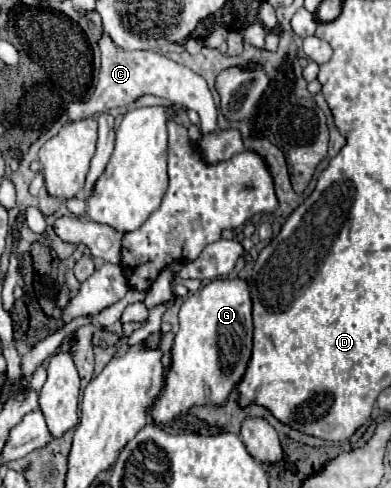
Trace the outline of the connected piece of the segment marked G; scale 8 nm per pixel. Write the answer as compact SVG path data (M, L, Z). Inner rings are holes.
M240 278L234 280L212 280L202 288L202 292L194 292L184 300L180 308L180 326L174 336L172 346L172 362L168 364L162 392L148 406L146 416L152 424L166 424L172 420L180 420L194 406L224 406L230 394L240 384L252 354L252 300L248 292L248 284Z

